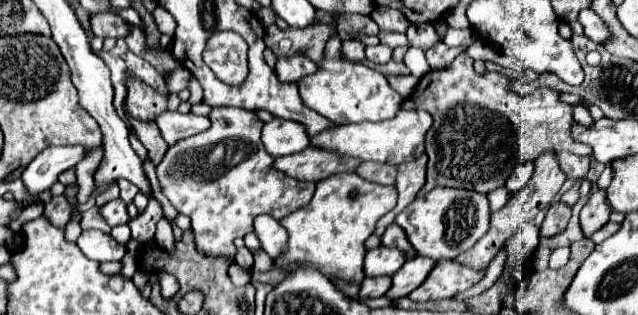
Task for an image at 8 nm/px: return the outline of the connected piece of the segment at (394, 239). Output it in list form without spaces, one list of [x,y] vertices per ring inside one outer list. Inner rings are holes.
[[[389,225],[389,227],[385,229],[381,241],[383,241],[383,245],[387,245],[387,247],[397,247],[397,249],[405,251],[407,257],[413,257],[413,255],[415,255],[415,251],[411,249],[411,243],[407,241],[405,231],[403,231],[399,225]]]

